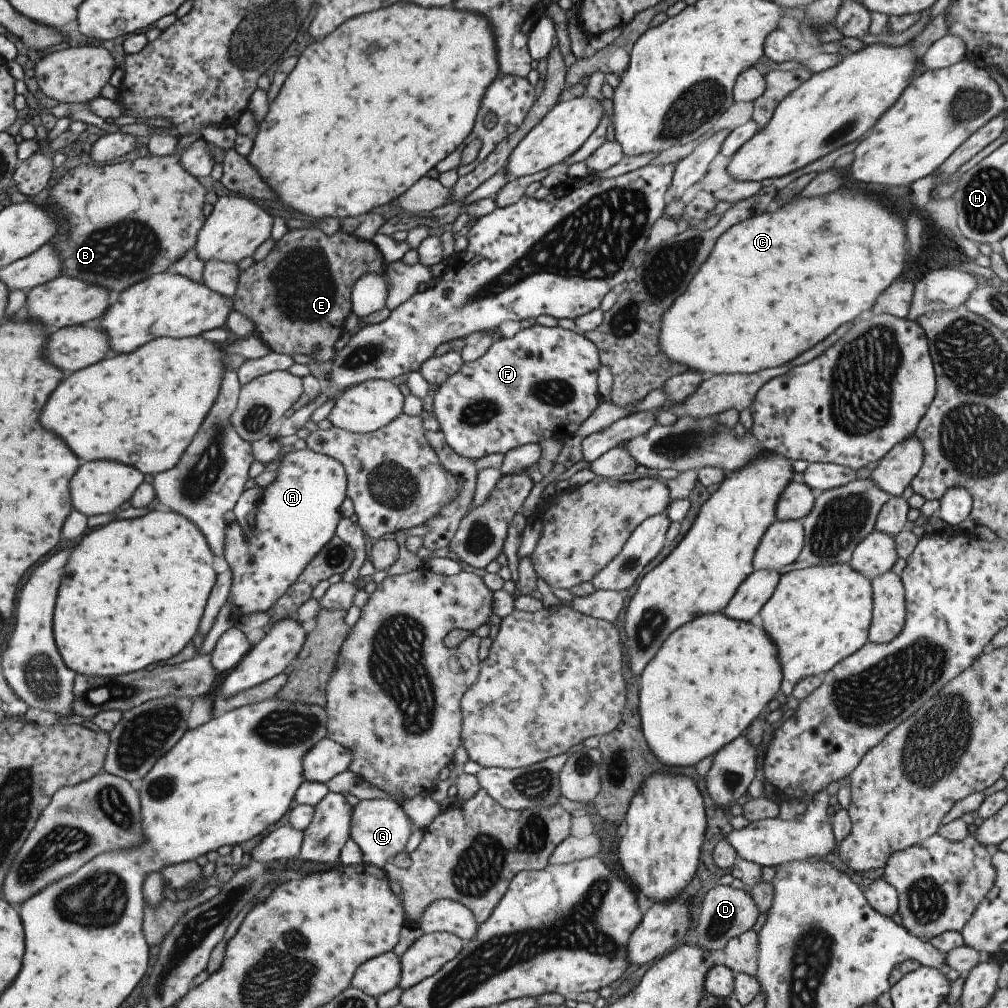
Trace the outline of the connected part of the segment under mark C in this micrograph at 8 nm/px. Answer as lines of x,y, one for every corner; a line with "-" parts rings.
835,190
829,196
823,198
807,198
807,196
798,196
792,201
779,207
772,207
770,210
761,214
752,216
730,226
717,240
705,259
705,262
699,266
695,276
687,285
687,290
675,298
675,302
667,308
667,312
661,316
661,328
657,336
657,346
669,358
671,362
683,364
687,369
693,372
699,372
702,378
715,374
751,374
761,368
770,369
787,364
793,360
797,354
809,350
815,346
819,340
829,336
837,326
845,322
853,322
861,317
864,311
870,311
877,296
887,288
893,281
898,278
905,264
906,248
903,250
903,222
889,210
889,203
885,206
886,199
882,196
873,198
863,192
855,190

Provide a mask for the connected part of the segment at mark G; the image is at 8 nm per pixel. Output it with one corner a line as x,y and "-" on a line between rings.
393,798
359,800
352,808
349,836
360,848
362,862
383,869
395,854
399,854
405,848
407,838
414,829
411,820
405,816
400,804

